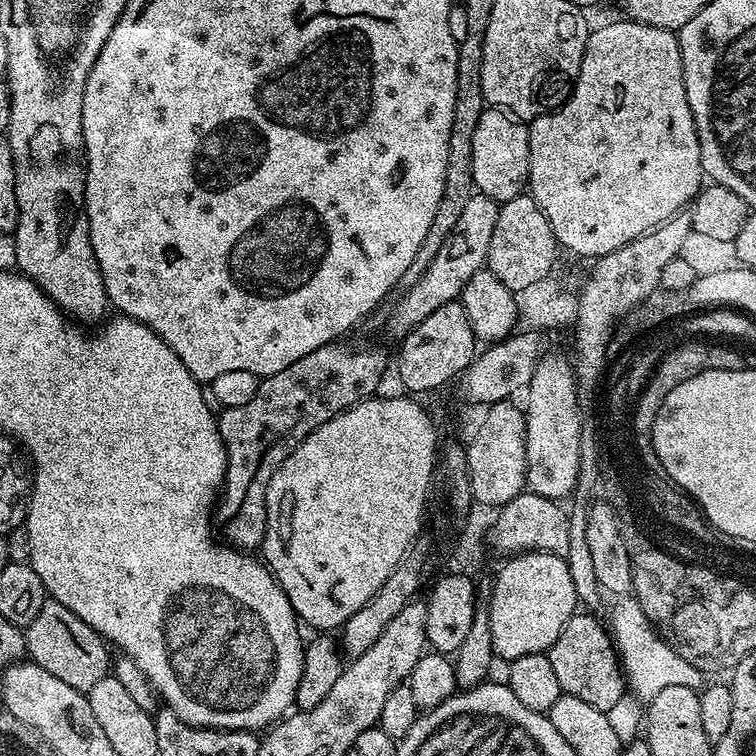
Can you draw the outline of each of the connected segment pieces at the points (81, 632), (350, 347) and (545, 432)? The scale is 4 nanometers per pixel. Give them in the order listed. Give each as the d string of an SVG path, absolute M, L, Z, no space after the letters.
M51 598L45 599L42 610L38 610L38 618L34 618L34 622L30 622L30 626L26 630L26 652L31 663L42 666L42 670L50 670L50 674L54 674L54 678L59 678L62 682L66 682L66 686L74 686L74 690L85 694L92 689L94 682L109 675L110 656L108 660L108 651L110 648L103 636L99 636L89 624L82 622L82 618L78 618L78 614L66 610L66 606L62 606L62 602Z
M333 342L326 346L318 346L318 350L314 350L310 354L306 354L306 358L298 358L298 362L293 362L291 366L286 366L286 370L278 370L278 374L273 376L265 376L259 381L260 384L256 388L256 393L249 398L245 404L236 404L233 408L228 408L224 413L219 413L218 423L220 426L220 437L224 443L224 449L228 451L228 469L224 471L224 482L222 485L222 491L218 496L218 503L214 508L214 520L220 528L224 531L223 539L231 544L231 547L241 550L256 550L264 543L264 535L266 534L266 490L268 489L268 483L270 478L274 474L274 470L278 470L280 465L290 453L295 450L299 444L305 440L308 435L314 431L318 426L322 426L330 418L334 418L338 414L342 414L347 408L353 408L356 404L359 404L361 400L367 400L377 395L378 389L376 387L380 384L380 379L384 376L384 371L389 371L390 368L390 356L383 352L376 344L344 344L348 342Z
M550 352L541 355L526 389L528 408L523 409L526 452L524 483L527 491L547 500L560 502L563 501L563 496L568 498L573 495L579 478L579 432L582 412L577 379L569 357Z

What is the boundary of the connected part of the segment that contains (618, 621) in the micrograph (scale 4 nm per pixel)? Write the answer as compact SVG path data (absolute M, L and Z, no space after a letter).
M625 594L615 597L611 602L612 613L606 616L606 622L610 627L612 642L616 645L622 661L626 686L631 694L618 698L618 703L610 706L607 714L610 718L610 726L618 733L621 745L626 745L641 735L642 702L653 700L658 694L662 694L666 686L690 686L699 690L704 687L706 677L703 676L705 673L701 665L691 664L689 660L682 658L682 654L678 654L676 649L656 631L635 596Z

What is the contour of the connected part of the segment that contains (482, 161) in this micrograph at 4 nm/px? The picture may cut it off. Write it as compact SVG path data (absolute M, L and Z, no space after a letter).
M485 107L482 118L478 118L478 127L474 130L472 143L475 191L497 202L521 195L528 182L529 162L528 124L504 108Z

